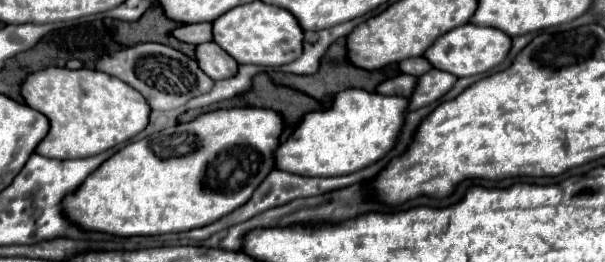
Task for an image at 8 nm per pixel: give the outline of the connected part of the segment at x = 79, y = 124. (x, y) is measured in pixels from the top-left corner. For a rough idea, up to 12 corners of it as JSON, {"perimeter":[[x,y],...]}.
{"perimeter":[[96,69],[22,82],[50,120],[46,158],[100,154],[142,132],[138,90]]}

